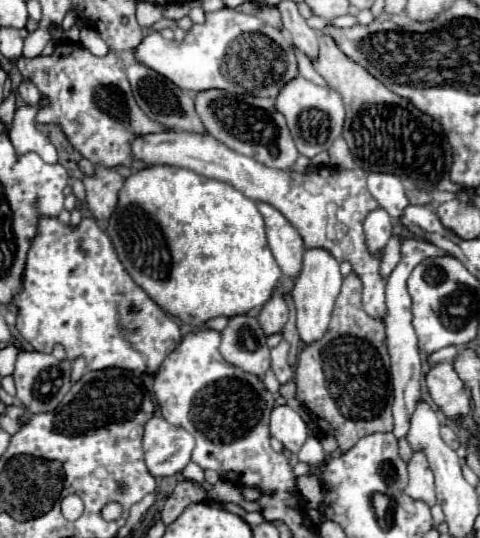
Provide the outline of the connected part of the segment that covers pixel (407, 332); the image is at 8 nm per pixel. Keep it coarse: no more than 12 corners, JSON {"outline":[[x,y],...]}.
{"outline":[[413,238],[387,282],[387,346],[395,438],[421,402],[421,356],[405,282],[445,252]]}

